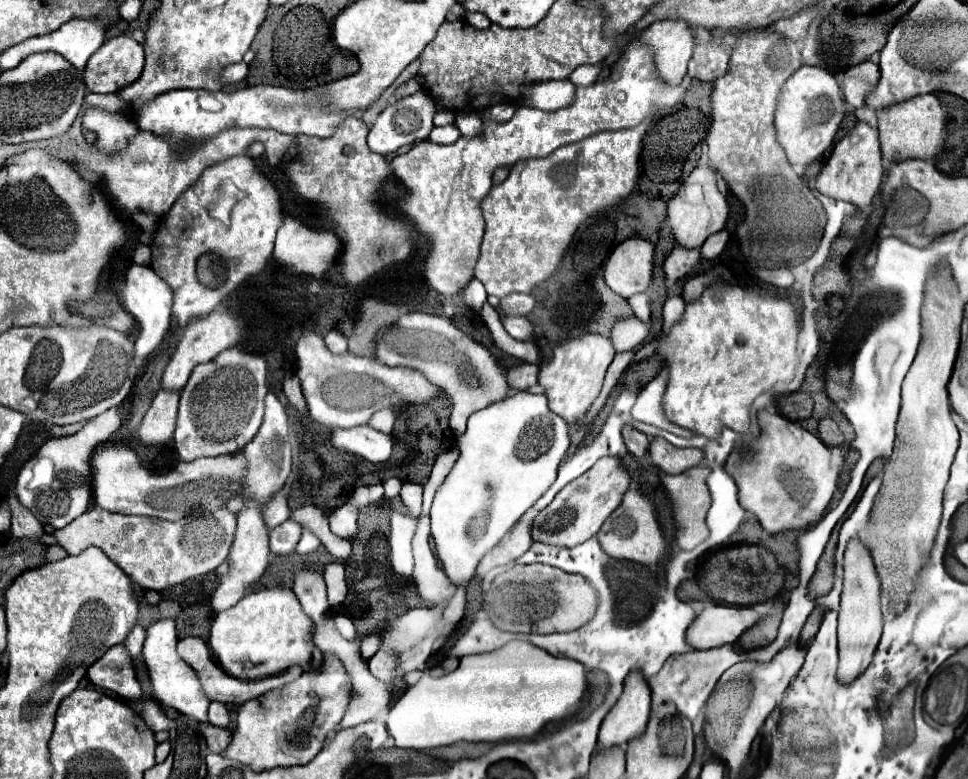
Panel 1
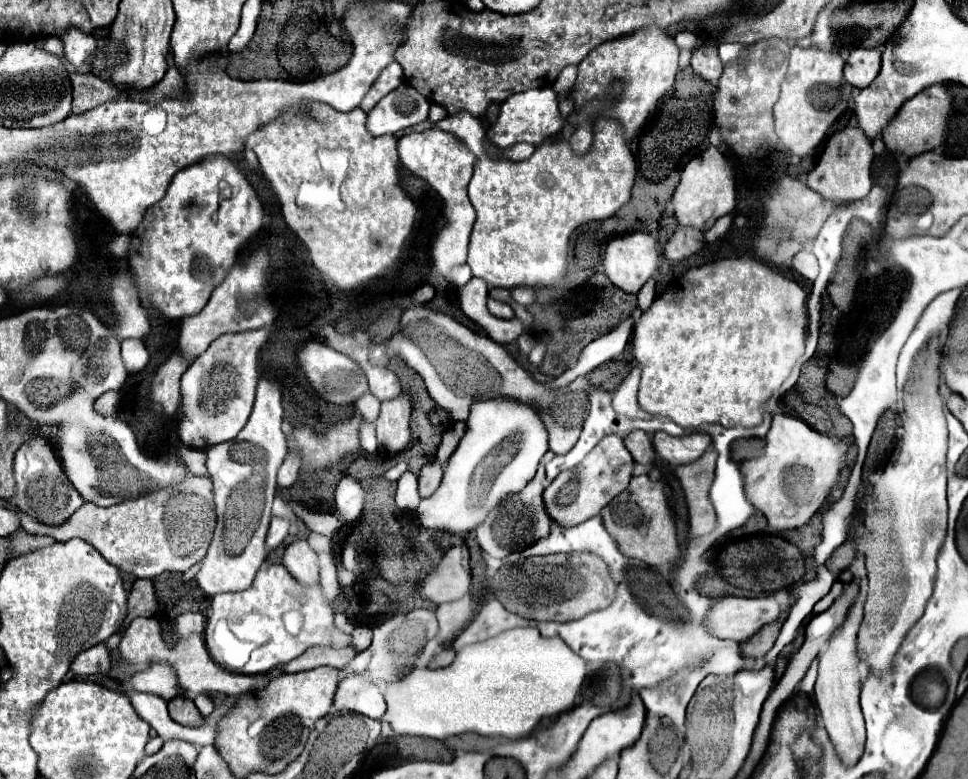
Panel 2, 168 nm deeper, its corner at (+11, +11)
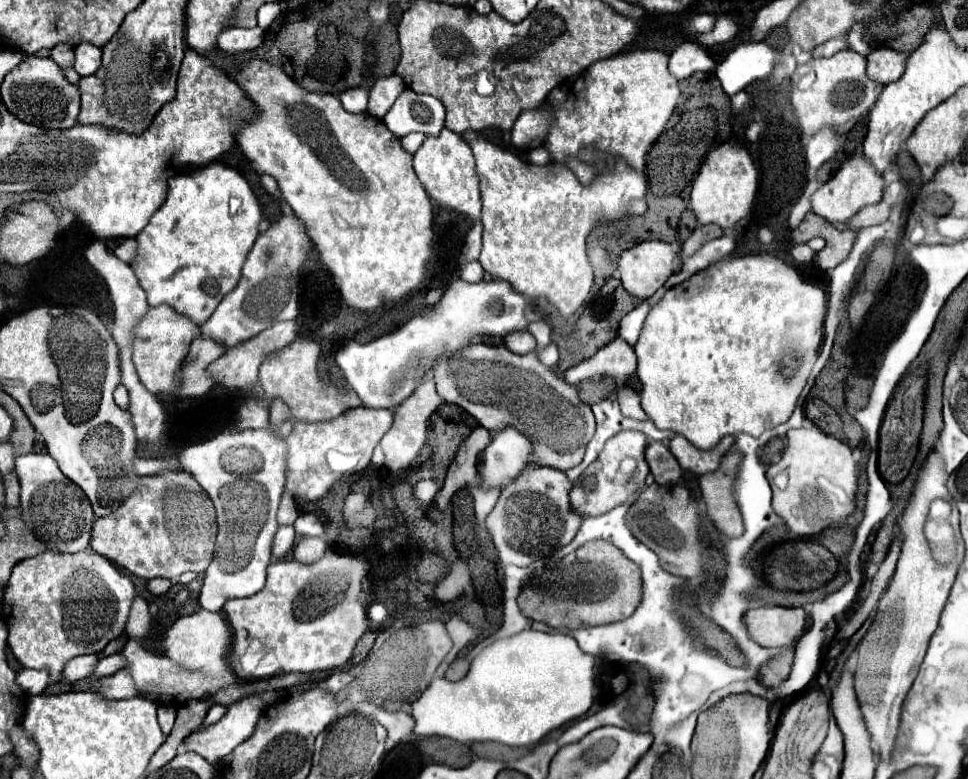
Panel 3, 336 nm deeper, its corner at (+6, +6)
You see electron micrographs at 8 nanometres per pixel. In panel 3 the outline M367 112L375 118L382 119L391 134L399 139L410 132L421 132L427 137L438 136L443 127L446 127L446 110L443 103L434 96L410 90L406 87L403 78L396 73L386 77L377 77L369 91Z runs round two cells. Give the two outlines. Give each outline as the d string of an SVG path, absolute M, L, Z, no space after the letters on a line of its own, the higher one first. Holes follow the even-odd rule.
M396 73L386 77L377 77L369 91L367 112L375 118L382 119L405 88L403 78Z
M406 87L382 120L391 134L401 139L410 132L438 136L446 127L445 117L445 107L437 98Z

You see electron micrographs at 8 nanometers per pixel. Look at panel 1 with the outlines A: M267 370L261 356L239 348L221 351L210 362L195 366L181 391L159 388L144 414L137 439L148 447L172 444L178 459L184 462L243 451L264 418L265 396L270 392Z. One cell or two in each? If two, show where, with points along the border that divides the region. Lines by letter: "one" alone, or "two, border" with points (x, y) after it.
A: two, border (180, 391), (175, 417), (171, 443)

